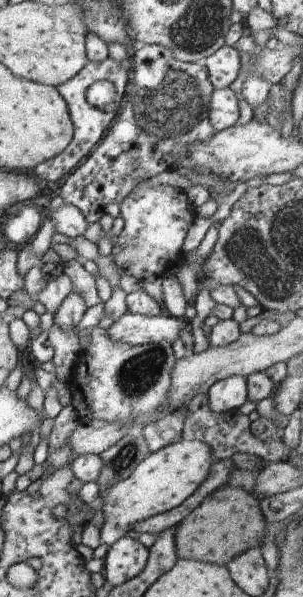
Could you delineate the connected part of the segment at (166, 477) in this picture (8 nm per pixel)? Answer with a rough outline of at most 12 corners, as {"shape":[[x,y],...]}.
{"shape":[[209,445],[149,452],[100,491],[100,543],[179,507],[207,479]]}

